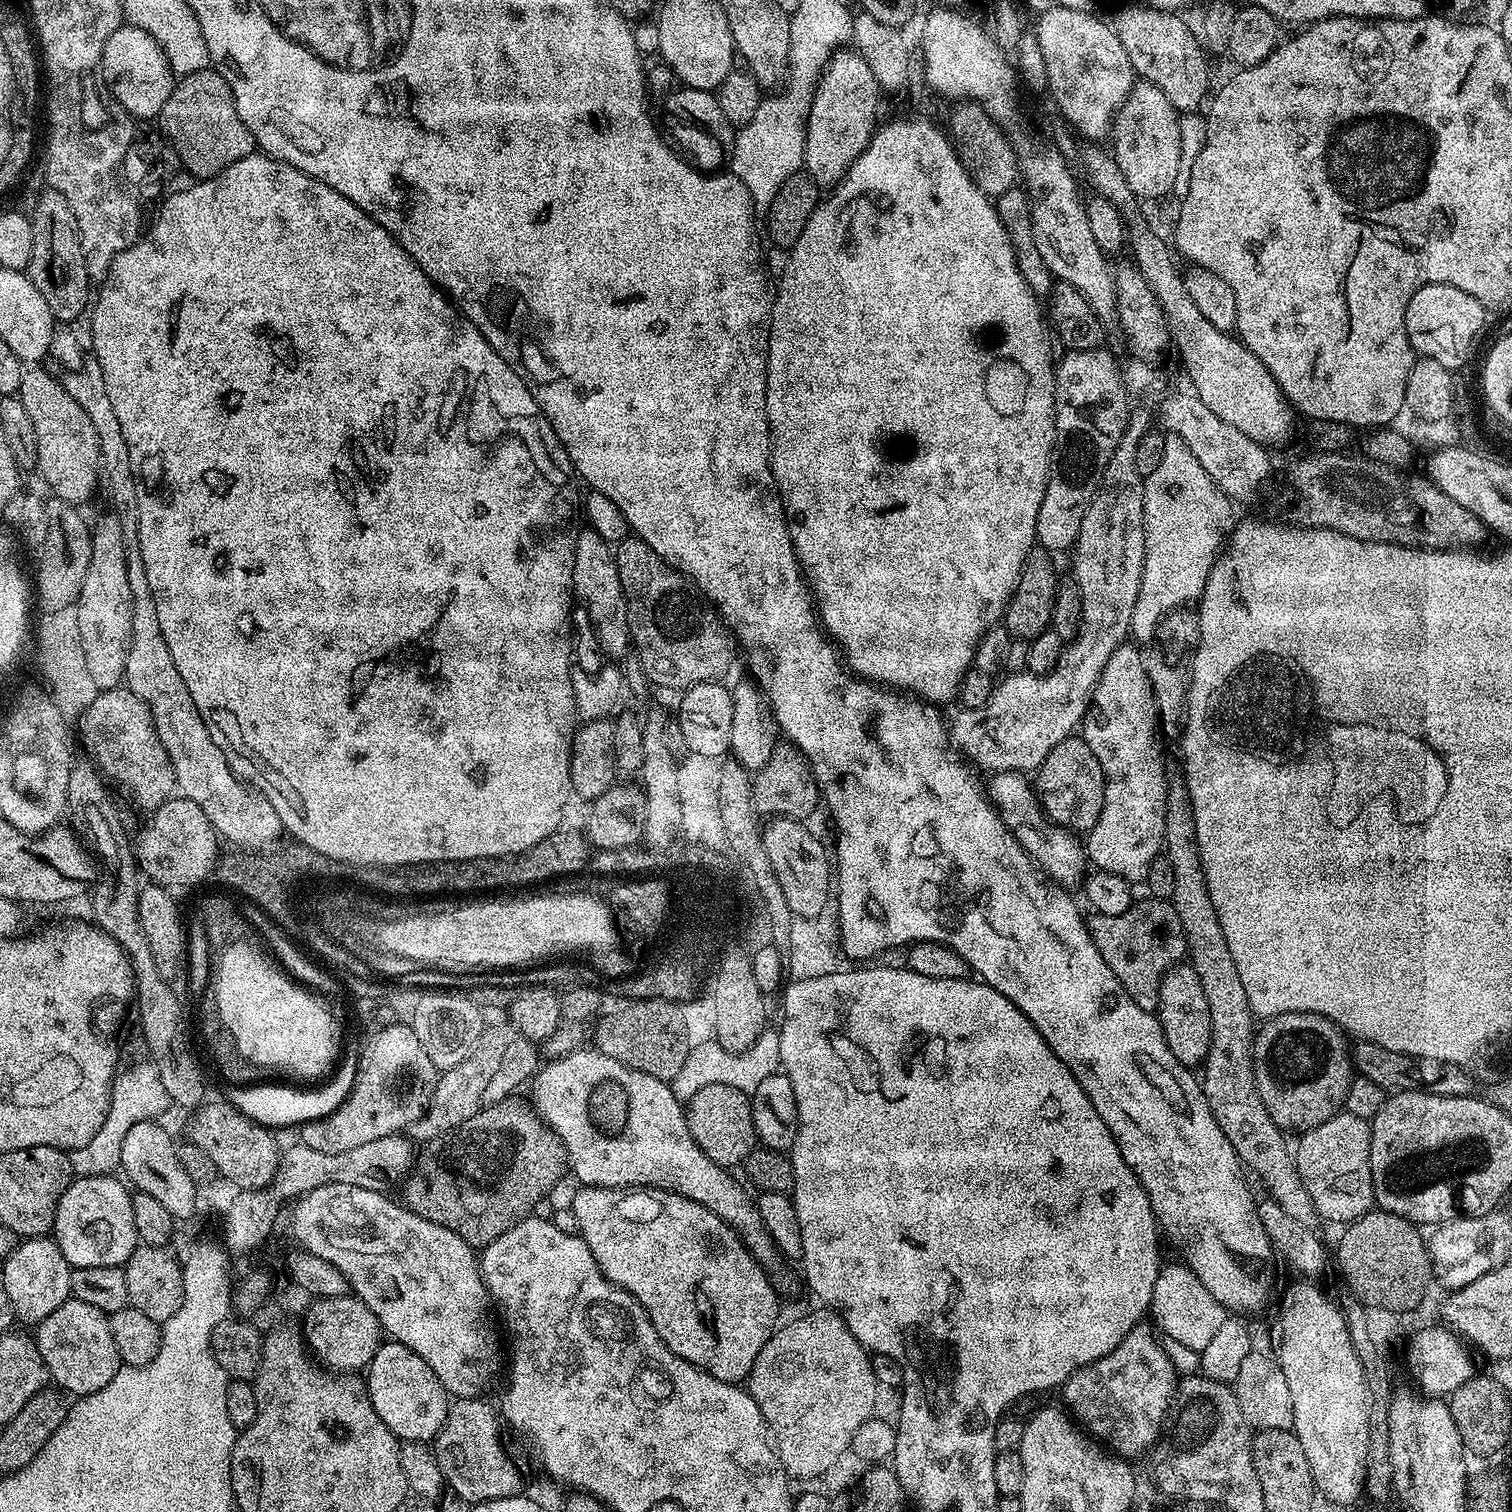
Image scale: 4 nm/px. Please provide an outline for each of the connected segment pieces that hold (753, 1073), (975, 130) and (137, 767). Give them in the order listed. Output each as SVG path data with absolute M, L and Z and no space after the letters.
M766 1030L756 1040L755 1045L744 1052L735 1053L717 1041L704 1040L689 1049L686 1062L672 1081L669 1081L669 1088L676 1100L686 1102L706 1085L728 1085L734 1086L749 1094L755 1092L758 1083L762 1079L773 1075L780 1067L780 1037L774 1030Z
M975 102L959 103L952 112L952 132L950 139L955 147L962 166L968 172L968 177L974 182L978 190L984 192L989 198L1006 194L1017 183L1018 169L1016 155L1013 153L1012 144L1008 137L981 110Z
M127 686L108 689L98 695L94 702L87 706L78 725L78 732L92 748L97 748L108 760L113 760L128 775L132 788L152 806L159 806L177 791L174 766L158 730L150 706L138 698Z

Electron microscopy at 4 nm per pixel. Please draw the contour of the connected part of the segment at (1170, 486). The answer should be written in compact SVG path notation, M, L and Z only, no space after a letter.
M1171 434L1165 435L1164 441L1166 447L1162 453L1162 466L1157 466L1154 474L1150 474L1144 481L1144 569L1130 629L1131 635L1137 636L1137 641L1145 642L1155 637L1158 622L1166 613L1173 608L1199 601L1208 581L1208 572L1216 563L1217 555L1234 527L1233 501L1215 484L1210 474L1202 470L1198 458L1190 454L1190 446L1186 446L1182 438Z

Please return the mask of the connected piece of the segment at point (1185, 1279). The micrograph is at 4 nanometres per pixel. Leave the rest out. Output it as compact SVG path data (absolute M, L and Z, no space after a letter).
M1165 1263L1154 1278L1150 1316L1153 1316L1151 1319L1161 1333L1164 1331L1174 1343L1189 1348L1192 1354L1198 1354L1206 1350L1206 1345L1212 1341L1214 1333L1222 1327L1222 1322L1226 1319L1226 1309L1214 1298L1214 1294L1210 1294L1210 1290L1206 1290L1206 1286L1202 1286L1202 1282L1198 1282L1187 1264L1175 1263Z

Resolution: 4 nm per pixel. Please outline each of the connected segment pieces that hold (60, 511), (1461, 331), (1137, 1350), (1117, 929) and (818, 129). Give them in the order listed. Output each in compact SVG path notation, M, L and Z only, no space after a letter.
M49 499L44 505L45 517L48 525L42 541L44 553L40 556L40 565L36 568L36 582L34 578L34 592L39 599L39 606L50 606L51 611L70 606L76 603L76 599L82 594L86 574L92 565L92 529L89 521L84 521L81 509L77 505L71 504L68 500Z
M1423 284L1410 298L1404 315L1404 325L1413 353L1434 358L1442 366L1459 370L1468 360L1468 351L1484 324L1486 309L1466 290L1445 284Z
M1136 1323L1130 1334L1126 1334L1126 1338L1122 1338L1122 1342L1118 1342L1118 1346L1110 1350L1110 1354L1106 1354L1101 1360L1095 1360L1093 1364L1077 1368L1062 1385L1063 1407L1070 1413L1071 1419L1089 1436L1121 1458L1140 1456L1144 1451L1145 1455L1160 1439L1178 1387L1176 1368L1172 1365L1167 1350L1156 1341L1157 1333L1153 1325L1148 1324Z
M1155 898L1143 899L1132 903L1126 914L1092 914L1087 917L1086 923L1094 946L1098 946L1098 954L1106 958L1106 966L1114 970L1126 994L1130 994L1130 998L1134 998L1142 1010L1155 1013L1160 1006L1160 979L1167 968L1181 963L1187 957L1188 943L1182 922L1178 922L1178 914L1171 902Z
M848 51L838 52L820 73L808 111L804 168L806 175L821 190L835 189L843 182L850 166L854 166L856 159L866 150L878 127L876 107L880 104L882 91L860 53Z

